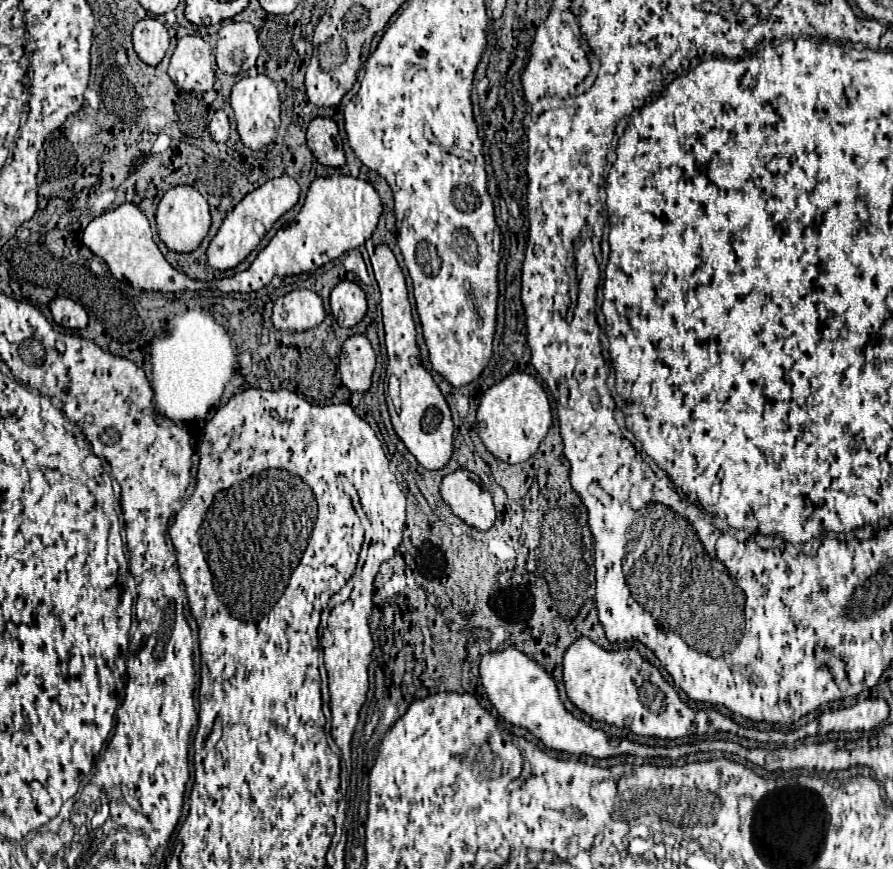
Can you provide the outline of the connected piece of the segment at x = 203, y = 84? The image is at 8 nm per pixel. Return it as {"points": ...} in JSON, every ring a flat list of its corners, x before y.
{"points":[[184,36,178,40,170,58,168,74,178,90,206,92,214,84,212,48,198,36]]}

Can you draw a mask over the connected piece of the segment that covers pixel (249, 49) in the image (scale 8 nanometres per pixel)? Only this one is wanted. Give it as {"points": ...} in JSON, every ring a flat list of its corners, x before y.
{"points":[[226,20,216,34,216,62,224,74,242,74,256,64,260,44,250,22]]}

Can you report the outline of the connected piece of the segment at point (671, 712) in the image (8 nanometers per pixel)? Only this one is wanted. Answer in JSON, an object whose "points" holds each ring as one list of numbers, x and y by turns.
{"points":[[578,638,564,654,562,662,564,670,564,688,570,702,586,712,590,718,598,722,608,722,618,728,630,728,640,736,656,736,664,740,674,740,690,734,714,734,714,732,730,732,744,736,748,740,758,742,778,742,778,744,794,744,802,738,804,730,794,732,760,732,756,728,740,728,734,720,724,716,718,710,702,710,700,714,692,710,686,702,680,700,678,692,672,684,668,684,662,674,646,662,634,648,608,652,588,638]]}

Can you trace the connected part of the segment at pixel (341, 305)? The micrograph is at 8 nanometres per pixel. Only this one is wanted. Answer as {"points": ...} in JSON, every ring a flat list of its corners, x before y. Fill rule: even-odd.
{"points":[[340,282,330,294,330,310,342,328,354,328,366,314,366,294,354,282]]}

